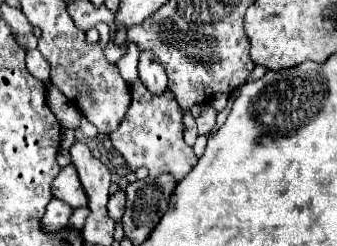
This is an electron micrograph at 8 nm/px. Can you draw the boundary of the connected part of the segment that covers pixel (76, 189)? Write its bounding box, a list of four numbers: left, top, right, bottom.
[53,165,87,209]

